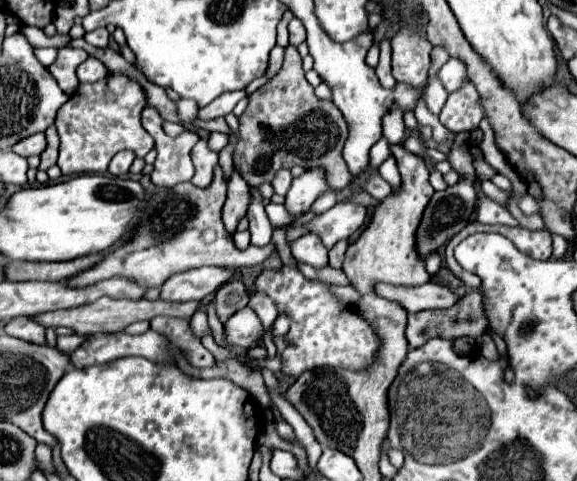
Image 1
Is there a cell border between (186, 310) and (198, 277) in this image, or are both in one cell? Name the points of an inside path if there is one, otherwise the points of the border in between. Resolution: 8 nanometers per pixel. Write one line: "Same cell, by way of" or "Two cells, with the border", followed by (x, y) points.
Two cells, with the border (159, 299), (169, 302), (175, 301), (178, 303), (190, 301), (200, 302)

